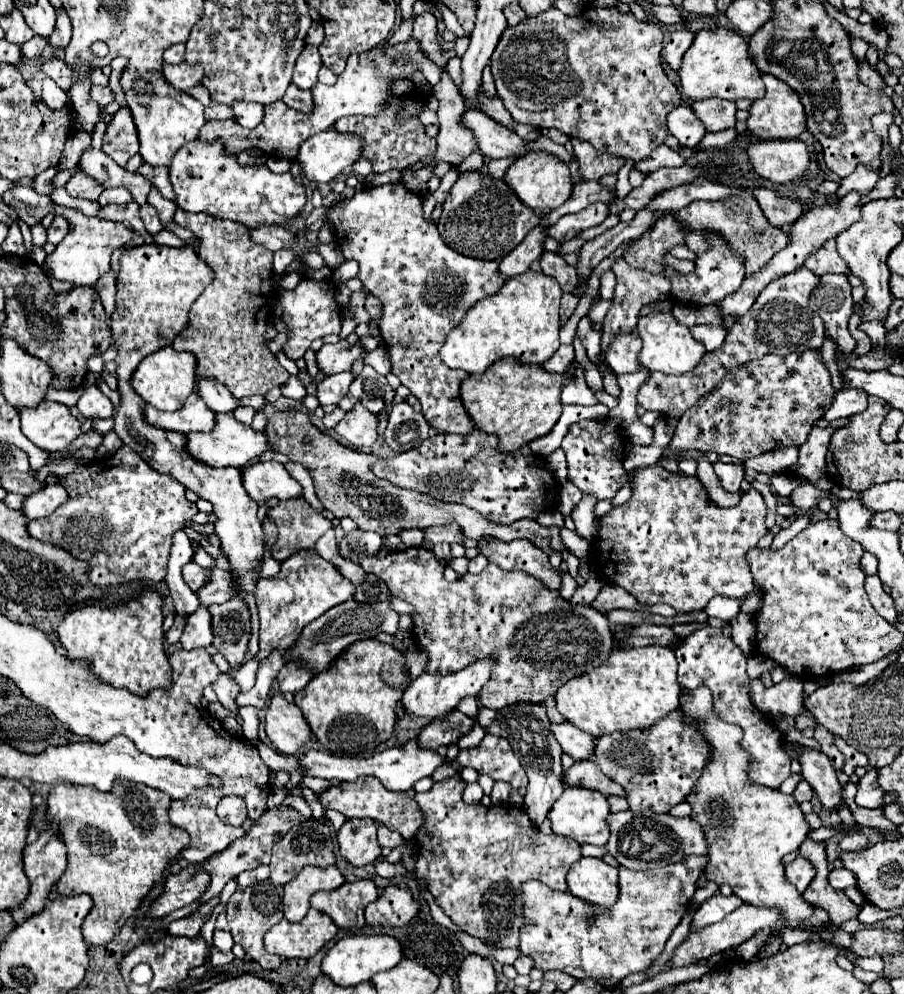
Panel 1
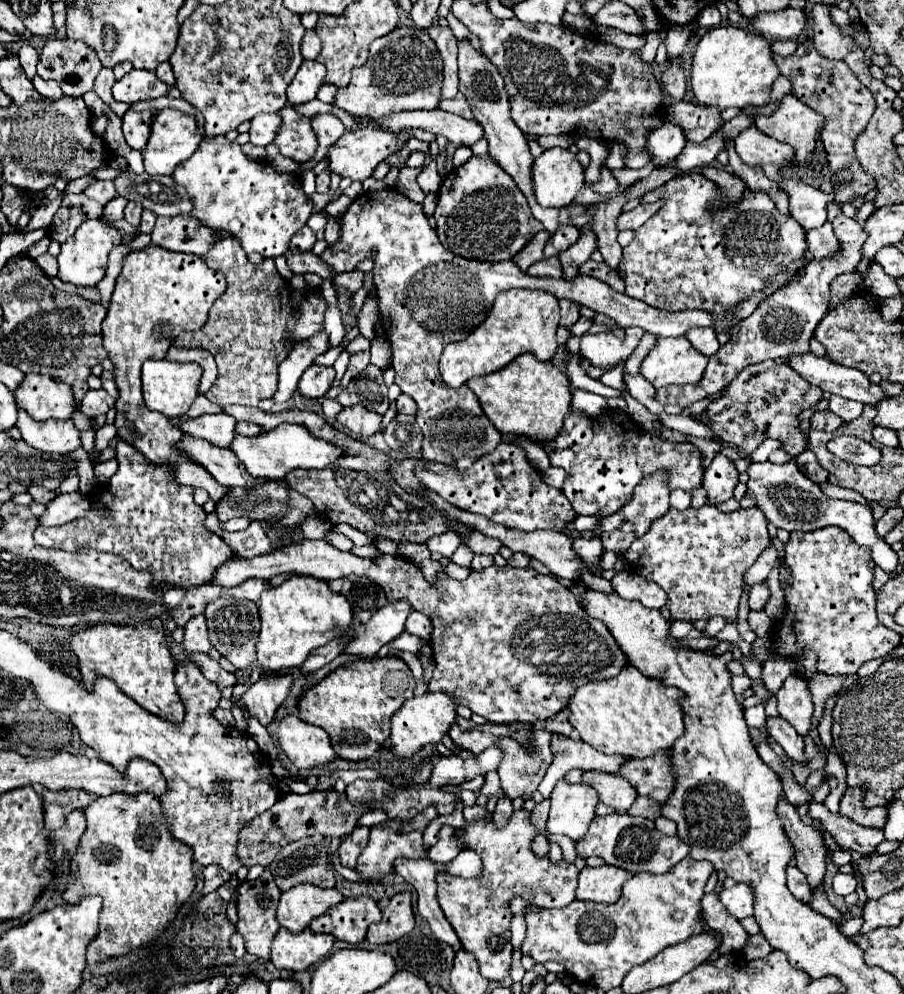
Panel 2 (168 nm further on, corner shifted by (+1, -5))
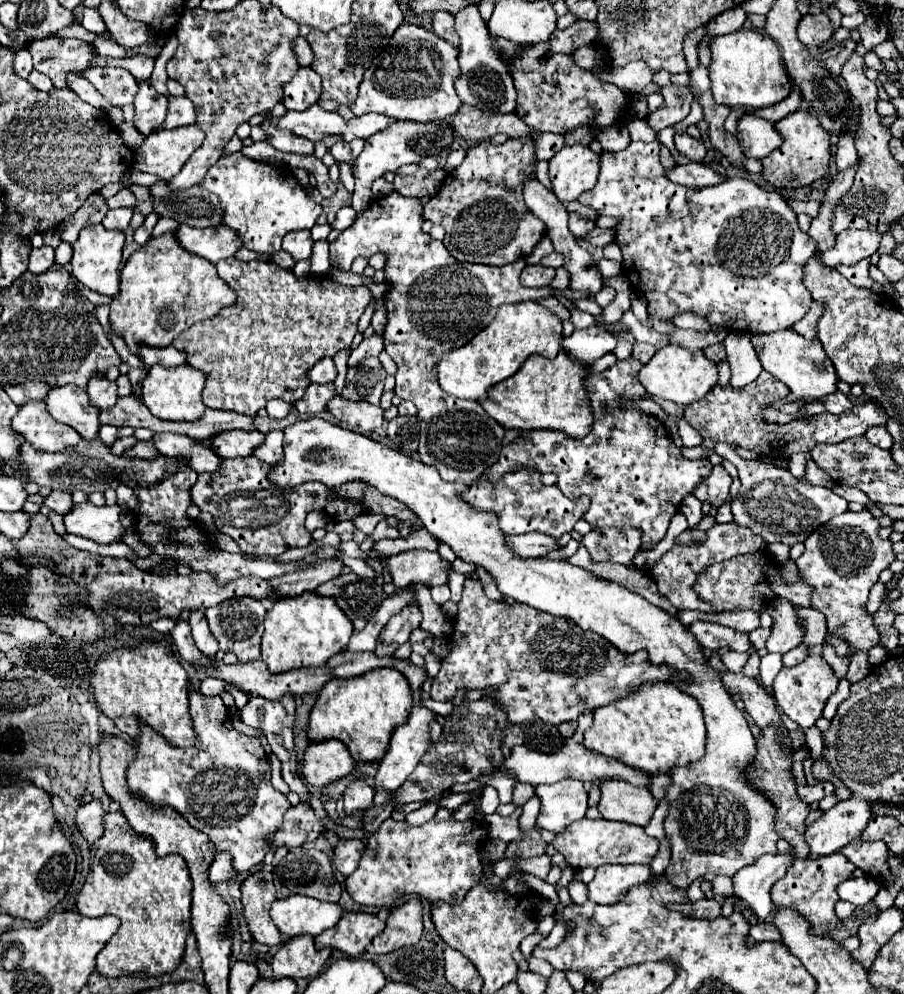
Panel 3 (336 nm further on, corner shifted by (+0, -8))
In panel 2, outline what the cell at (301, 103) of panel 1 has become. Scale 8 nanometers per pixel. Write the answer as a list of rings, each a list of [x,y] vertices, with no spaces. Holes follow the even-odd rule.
[[[319,113],[319,115],[311,117],[311,125],[313,125],[313,131],[317,133],[319,147],[317,147],[317,153],[315,153],[315,157],[313,157],[311,161],[301,164],[296,172],[300,177],[323,160],[325,151],[329,151],[329,147],[345,133],[343,123],[341,123],[335,115],[331,115],[331,113]]]

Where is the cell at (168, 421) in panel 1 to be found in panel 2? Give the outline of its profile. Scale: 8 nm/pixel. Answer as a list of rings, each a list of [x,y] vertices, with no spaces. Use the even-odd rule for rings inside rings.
[[[217,413],[217,415],[201,415],[197,419],[181,423],[179,429],[183,433],[207,439],[211,445],[229,449],[235,439],[235,425],[237,425],[237,421],[231,415]]]

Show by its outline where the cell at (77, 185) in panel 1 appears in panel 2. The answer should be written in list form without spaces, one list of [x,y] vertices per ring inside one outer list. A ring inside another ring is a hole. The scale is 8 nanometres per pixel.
[[[97,181],[95,185],[87,187],[85,195],[91,197],[91,199],[95,199],[95,201],[99,201],[101,205],[105,205],[105,203],[109,203],[111,199],[117,197],[117,189],[113,187],[111,181]]]

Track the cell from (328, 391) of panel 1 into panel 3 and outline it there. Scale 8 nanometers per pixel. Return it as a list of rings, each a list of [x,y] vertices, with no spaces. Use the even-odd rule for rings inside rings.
[[[370,336],[370,338],[364,338],[362,344],[358,348],[352,350],[350,358],[348,358],[348,366],[358,366],[364,358],[368,356],[378,356],[380,352],[384,350],[384,340],[380,336]]]

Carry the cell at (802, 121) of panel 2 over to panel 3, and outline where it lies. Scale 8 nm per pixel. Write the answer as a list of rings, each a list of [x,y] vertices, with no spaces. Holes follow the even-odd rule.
[[[796,110],[774,124],[778,134],[784,138],[782,146],[776,148],[768,158],[762,160],[762,176],[776,188],[802,188],[822,178],[830,164],[830,134],[820,122],[804,110]]]

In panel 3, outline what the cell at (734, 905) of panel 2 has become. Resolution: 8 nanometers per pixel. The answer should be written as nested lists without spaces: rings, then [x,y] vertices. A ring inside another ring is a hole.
[[[776,854],[776,856],[762,856],[752,866],[742,868],[734,878],[734,896],[744,900],[754,916],[758,918],[758,924],[764,924],[768,914],[772,912],[772,906],[768,906],[768,892],[774,886],[782,874],[786,874],[786,868],[794,856]]]

